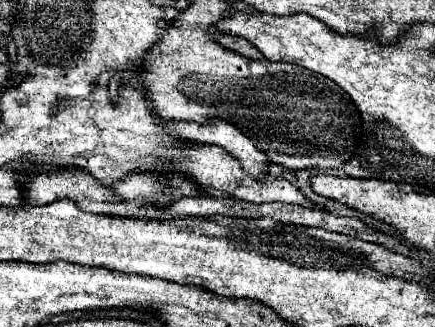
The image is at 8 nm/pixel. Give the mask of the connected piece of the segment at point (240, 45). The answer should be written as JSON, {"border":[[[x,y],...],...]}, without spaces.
{"border":[[[220,34],[220,36],[218,36],[218,42],[220,42],[222,46],[226,46],[226,48],[230,48],[230,50],[242,54],[242,56],[248,56],[248,58],[254,58],[254,60],[262,60],[262,58],[264,58],[262,52],[260,52],[254,44],[250,44],[248,40],[244,40],[244,38],[240,38],[240,36]]]}

